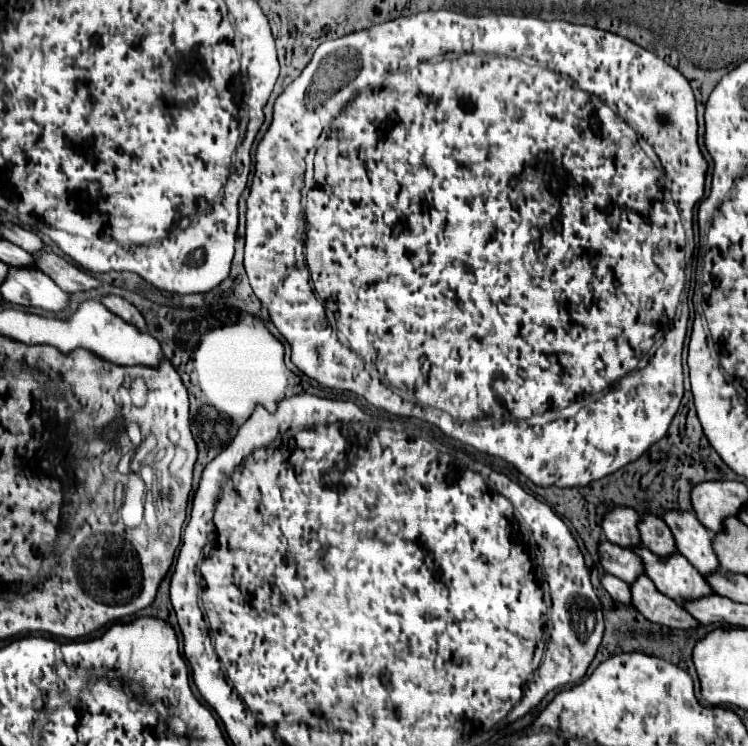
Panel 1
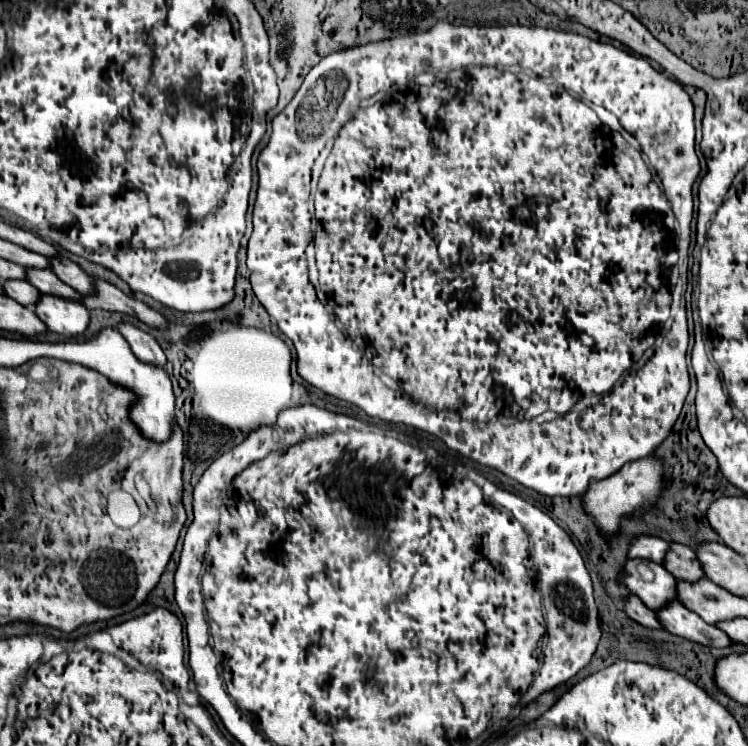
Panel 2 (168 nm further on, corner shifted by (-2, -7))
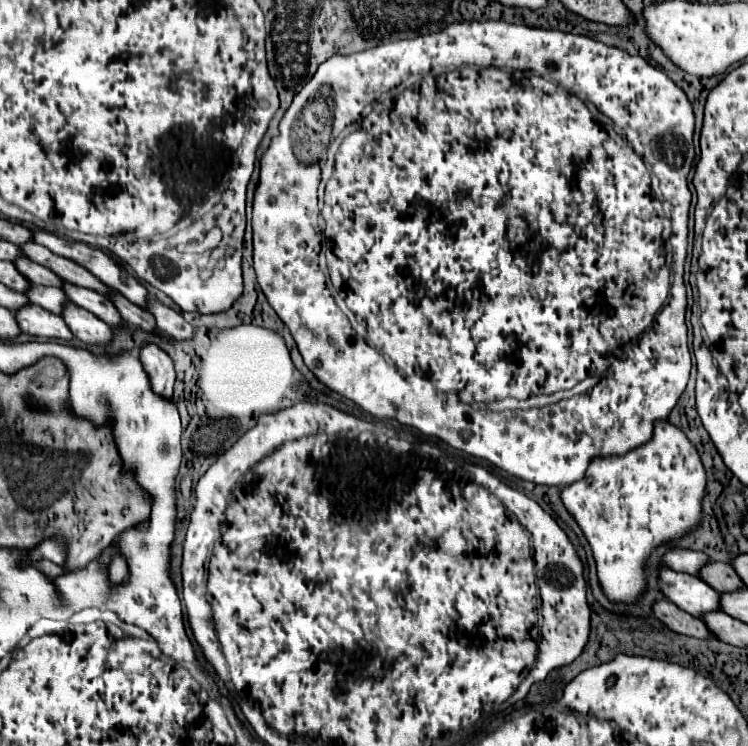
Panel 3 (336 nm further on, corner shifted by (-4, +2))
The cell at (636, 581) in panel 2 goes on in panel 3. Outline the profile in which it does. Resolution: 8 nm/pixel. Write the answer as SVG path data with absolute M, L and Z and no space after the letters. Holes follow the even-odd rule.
M670 567L658 569L658 587L662 595L678 605L682 611L700 617L708 611L718 611L718 593L698 577L672 571Z

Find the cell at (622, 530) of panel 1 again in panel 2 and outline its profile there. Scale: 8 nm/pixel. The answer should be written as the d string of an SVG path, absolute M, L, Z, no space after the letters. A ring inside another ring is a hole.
M640 536L632 542L630 546L630 558L642 558L642 560L652 560L656 564L664 564L664 558L670 550L670 544L654 538L654 536Z

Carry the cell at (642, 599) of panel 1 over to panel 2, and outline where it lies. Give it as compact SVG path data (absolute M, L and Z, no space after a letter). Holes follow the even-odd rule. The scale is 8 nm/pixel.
M670 602L660 614L660 620L664 622L666 630L682 636L686 640L698 642L702 646L714 646L714 648L726 648L732 644L726 632L722 632L718 626L706 624L696 612L688 610L680 602Z

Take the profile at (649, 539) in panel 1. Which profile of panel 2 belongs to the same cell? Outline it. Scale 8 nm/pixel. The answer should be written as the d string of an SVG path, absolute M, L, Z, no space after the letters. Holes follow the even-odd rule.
M672 544L672 550L668 552L664 568L668 568L674 578L684 582L698 582L706 576L700 560L694 556L694 550L680 544Z

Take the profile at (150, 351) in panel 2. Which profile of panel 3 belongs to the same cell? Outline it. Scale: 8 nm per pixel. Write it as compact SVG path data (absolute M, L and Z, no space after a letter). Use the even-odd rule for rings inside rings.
M144 343L140 347L140 361L150 377L152 389L164 397L170 397L176 377L170 355L166 355L166 351L154 343Z

